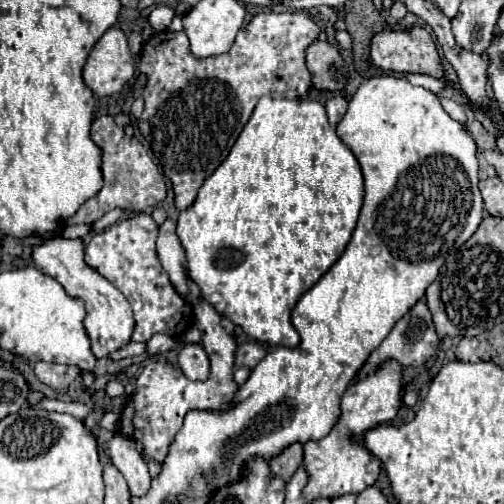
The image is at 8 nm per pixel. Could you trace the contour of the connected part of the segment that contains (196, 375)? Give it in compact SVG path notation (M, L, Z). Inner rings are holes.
M185 345L179 351L179 367L187 379L205 381L209 377L209 359L201 345Z

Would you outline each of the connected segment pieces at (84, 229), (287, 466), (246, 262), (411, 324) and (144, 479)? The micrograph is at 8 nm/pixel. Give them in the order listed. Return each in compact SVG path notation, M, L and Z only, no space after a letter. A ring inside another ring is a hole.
M81 223L81 225L69 225L67 229L63 229L63 235L69 237L69 239L73 239L73 237L83 237L85 239L91 231L93 231L91 225L83 225Z
M293 443L281 455L271 459L269 467L271 467L271 473L275 477L279 477L285 483L289 483L289 479L301 467L301 463L303 463L303 445L301 443Z
M263 97L249 123L243 127L241 135L237 137L235 145L231 147L227 159L215 169L215 173L211 177L207 177L207 181L201 185L199 195L195 199L195 203L179 213L179 221L177 221L177 235L179 241L185 249L187 255L187 273L189 277L201 287L203 297L221 313L227 315L235 325L243 327L243 331L257 339L259 343L269 343L269 345L281 345L281 347L297 347L299 345L299 333L293 327L287 327L289 315L295 307L295 303L299 301L299 297L311 289L321 275L341 257L341 253L345 251L351 233L355 229L357 217L359 217L359 209L363 205L363 175L361 175L361 167L355 159L355 155L351 153L351 149L337 137L335 129L329 125L327 121L327 113L325 107L319 101L311 99L273 99L273 97Z
M421 299L421 301L417 301L415 307L411 307L395 323L395 327L391 329L391 333L383 339L383 343L369 355L369 359L365 361L365 365L359 371L359 377L371 375L375 369L379 369L379 365L383 365L385 361L391 361L391 359L397 361L401 367L421 367L421 365L425 365L437 353L437 347L439 347L439 337L435 333L431 311L429 311L425 299Z
M115 433L113 439L109 441L109 457L113 465L123 473L129 491L133 495L143 495L147 493L151 485L151 475L147 471L143 455L137 451L135 439L129 439L121 433Z

